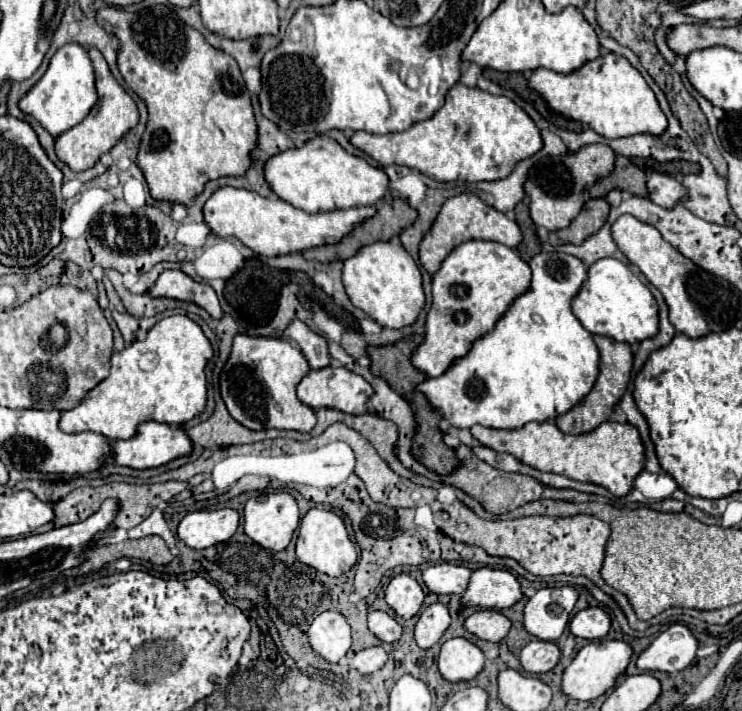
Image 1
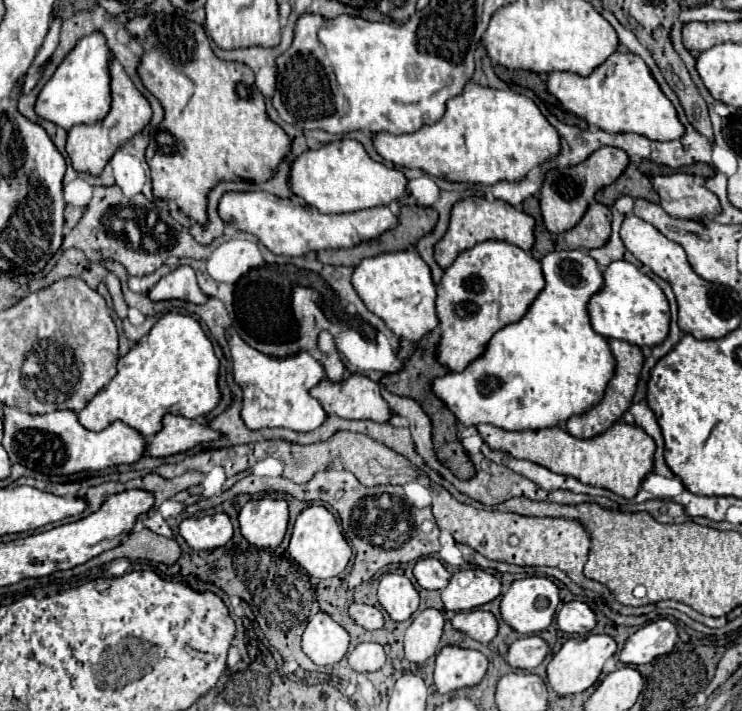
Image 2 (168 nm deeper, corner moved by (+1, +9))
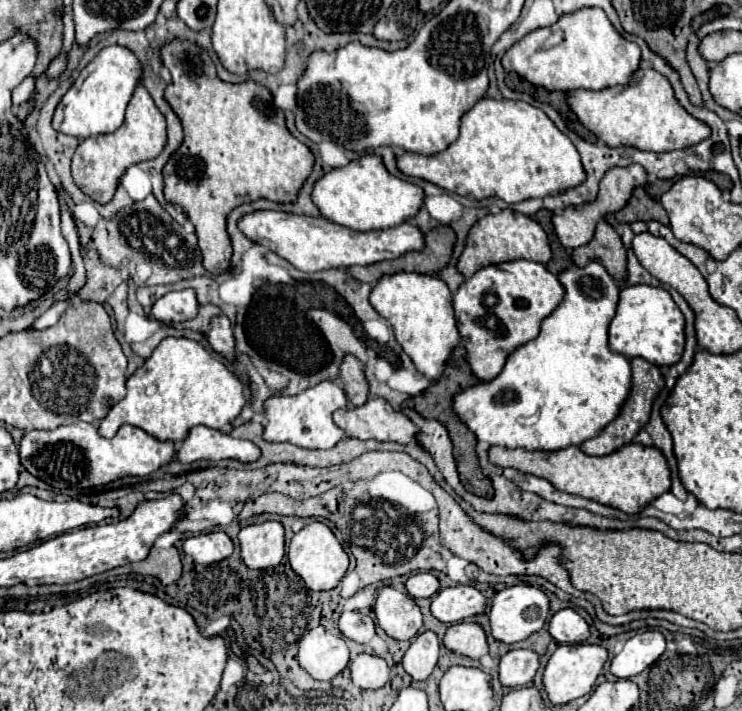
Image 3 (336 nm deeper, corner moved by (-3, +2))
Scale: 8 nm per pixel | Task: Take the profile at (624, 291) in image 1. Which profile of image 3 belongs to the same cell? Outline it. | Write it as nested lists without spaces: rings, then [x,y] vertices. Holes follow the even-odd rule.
[[[626,285],[620,289],[616,317],[610,323],[610,349],[628,359],[642,357],[652,365],[670,367],[682,357],[686,343],[684,325],[684,315],[666,289],[650,285]]]

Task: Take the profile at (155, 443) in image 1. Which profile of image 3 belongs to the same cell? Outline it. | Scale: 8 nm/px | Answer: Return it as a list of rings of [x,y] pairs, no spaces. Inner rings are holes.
[[[198,425],[190,431],[184,443],[176,451],[176,459],[180,463],[194,463],[200,459],[220,461],[220,459],[236,459],[240,463],[258,461],[262,451],[244,439],[234,439],[228,433]]]

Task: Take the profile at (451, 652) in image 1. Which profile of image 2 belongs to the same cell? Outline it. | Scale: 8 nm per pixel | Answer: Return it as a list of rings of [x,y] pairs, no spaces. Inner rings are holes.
[[[444,646],[436,654],[434,684],[440,694],[448,694],[466,686],[476,686],[486,674],[486,668],[488,660],[482,652],[460,646]]]

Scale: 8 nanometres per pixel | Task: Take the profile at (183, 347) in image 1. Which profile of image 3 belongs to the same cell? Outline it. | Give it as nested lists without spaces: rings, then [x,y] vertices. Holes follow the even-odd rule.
[[[168,337],[164,339],[154,353],[144,361],[142,367],[136,369],[136,373],[128,379],[128,393],[126,397],[116,403],[108,415],[100,421],[100,435],[102,437],[114,437],[116,431],[120,429],[120,425],[128,423],[134,427],[140,427],[142,431],[146,431],[148,435],[156,437],[158,441],[184,441],[186,435],[190,433],[192,427],[196,425],[206,425],[212,429],[222,429],[224,425],[230,425],[246,407],[246,397],[244,397],[244,383],[218,359],[214,359],[200,343],[190,341],[190,339],[176,339],[176,337]]]

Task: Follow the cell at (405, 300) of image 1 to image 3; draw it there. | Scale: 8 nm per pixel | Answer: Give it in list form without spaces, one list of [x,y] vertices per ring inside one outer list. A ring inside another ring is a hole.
[[[396,273],[382,277],[370,295],[372,307],[384,317],[392,329],[396,341],[410,355],[416,369],[426,375],[432,383],[440,379],[452,351],[460,343],[460,333],[456,329],[452,293],[440,277],[420,275],[420,273]]]

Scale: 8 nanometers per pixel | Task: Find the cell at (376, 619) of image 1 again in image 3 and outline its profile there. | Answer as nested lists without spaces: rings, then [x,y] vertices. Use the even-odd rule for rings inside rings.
[[[344,611],[338,621],[338,629],[344,637],[368,645],[374,637],[374,621],[368,615],[362,615],[358,611]]]

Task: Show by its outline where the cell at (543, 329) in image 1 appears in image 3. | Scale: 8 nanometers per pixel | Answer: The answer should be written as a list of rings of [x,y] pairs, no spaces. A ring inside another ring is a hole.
[[[588,263],[586,267],[570,267],[568,271],[562,271],[560,275],[560,283],[564,285],[566,289],[566,295],[564,295],[564,301],[558,305],[558,309],[544,319],[542,323],[542,329],[540,329],[540,335],[536,339],[532,339],[530,343],[518,347],[514,351],[514,355],[510,355],[510,359],[506,361],[502,373],[490,381],[490,383],[480,383],[480,385],[474,385],[474,387],[468,387],[464,389],[462,393],[458,393],[454,397],[454,411],[458,411],[460,419],[470,427],[470,431],[474,431],[474,435],[478,437],[478,441],[486,441],[488,445],[500,445],[500,447],[506,447],[506,449],[526,449],[526,451],[560,451],[560,449],[566,449],[566,447],[580,447],[584,441],[596,437],[610,421],[614,421],[624,405],[624,401],[628,399],[630,395],[630,389],[632,389],[632,371],[630,371],[630,359],[620,355],[620,353],[614,353],[610,347],[608,347],[608,325],[612,321],[612,317],[616,315],[616,305],[618,305],[618,285],[612,281],[612,277],[608,277],[606,269],[600,265],[600,263]]]

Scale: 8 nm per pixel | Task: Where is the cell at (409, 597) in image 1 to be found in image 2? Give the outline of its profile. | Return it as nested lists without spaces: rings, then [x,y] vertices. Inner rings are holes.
[[[384,574],[378,586],[378,600],[392,620],[408,620],[418,610],[418,590],[404,574]]]

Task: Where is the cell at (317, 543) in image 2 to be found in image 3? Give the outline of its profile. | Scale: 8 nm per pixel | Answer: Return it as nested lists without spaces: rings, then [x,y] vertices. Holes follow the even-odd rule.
[[[320,521],[308,523],[304,529],[300,529],[292,537],[290,547],[288,547],[288,561],[290,561],[290,567],[294,569],[294,573],[312,591],[334,589],[340,583],[340,579],[344,577],[346,569],[348,569],[348,555],[346,555],[346,551],[338,543],[336,535]]]

